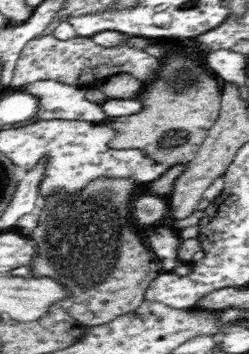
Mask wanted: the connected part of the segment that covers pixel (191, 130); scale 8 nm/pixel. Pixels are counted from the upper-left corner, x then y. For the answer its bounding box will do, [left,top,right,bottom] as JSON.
[103,41,221,167]

